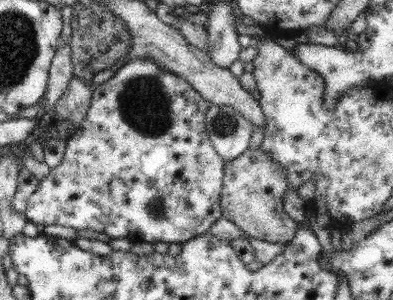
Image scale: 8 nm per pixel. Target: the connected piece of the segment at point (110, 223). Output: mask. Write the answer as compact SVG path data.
M130 58L112 77L96 85L91 92L89 107L86 114L76 126L74 133L65 139L65 149L58 166L51 168L47 176L39 178L35 192L26 199L23 215L32 224L43 226L57 224L74 230L94 230L102 232L110 239L137 236L138 242L171 242L182 243L207 232L212 223L221 217L219 205L221 193L221 178L223 177L224 162L215 154L205 130L205 114L210 104L207 103L185 80L180 76L165 71L159 65L148 59Z

